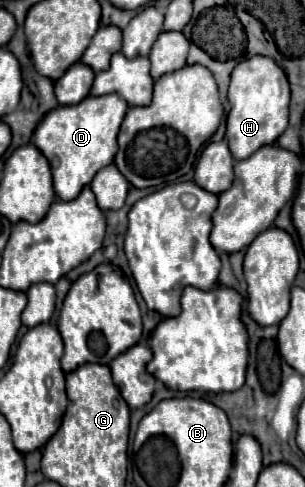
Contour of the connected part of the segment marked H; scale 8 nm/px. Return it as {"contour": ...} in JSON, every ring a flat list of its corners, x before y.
{"contour":[[249,56,241,60,231,72,229,84,229,104,231,112,227,114,227,132,225,140,235,160,251,156,265,144,277,142,277,138,287,128,289,120,289,82,285,72,269,56]]}

